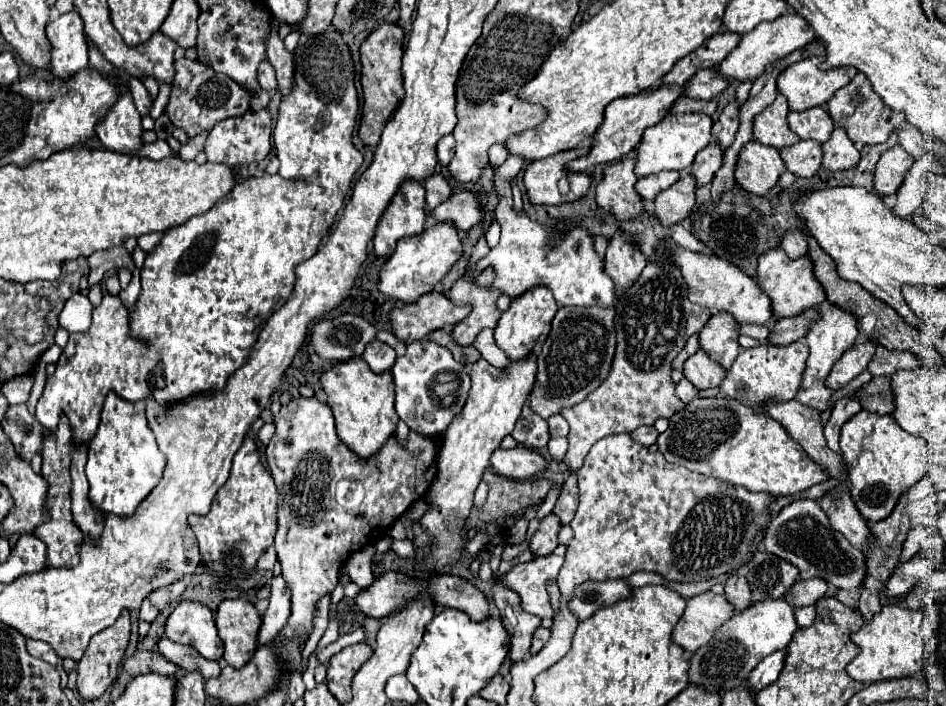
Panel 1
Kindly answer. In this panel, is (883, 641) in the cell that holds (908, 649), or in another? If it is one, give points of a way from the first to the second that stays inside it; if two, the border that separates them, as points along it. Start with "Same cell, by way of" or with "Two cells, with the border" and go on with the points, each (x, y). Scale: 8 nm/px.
Same cell, by way of (896, 642)

